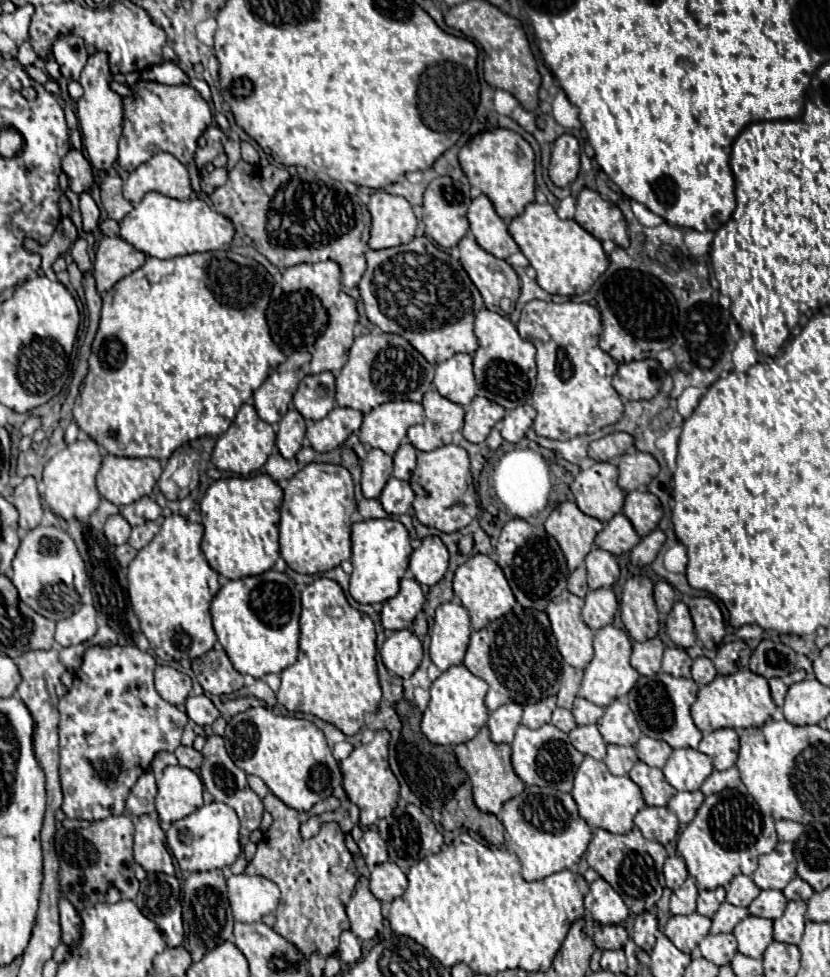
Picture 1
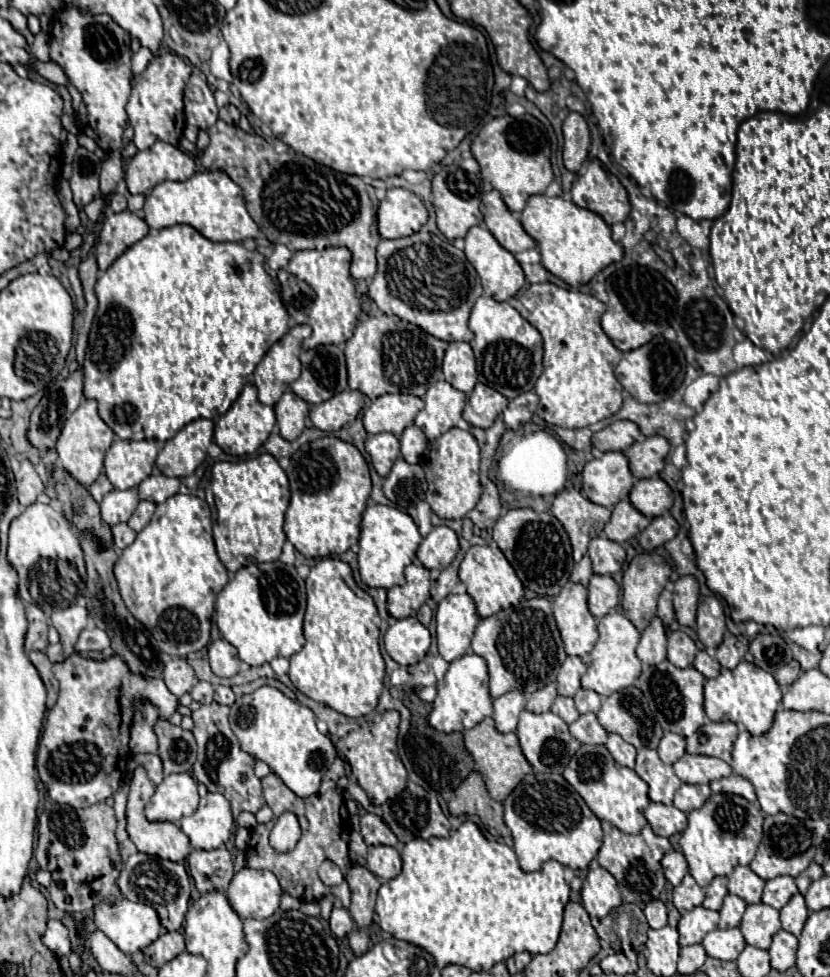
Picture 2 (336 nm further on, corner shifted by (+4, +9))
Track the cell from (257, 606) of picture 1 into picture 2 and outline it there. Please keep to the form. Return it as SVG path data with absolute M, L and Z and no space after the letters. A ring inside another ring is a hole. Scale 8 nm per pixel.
M282 561L242 567L216 599L218 629L222 637L238 649L242 661L254 667L268 663L274 657L290 657L304 647L304 611L304 579L294 567L288 567Z

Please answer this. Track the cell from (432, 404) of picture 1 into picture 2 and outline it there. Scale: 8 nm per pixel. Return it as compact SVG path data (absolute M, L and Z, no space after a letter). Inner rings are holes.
M446 381L434 383L424 395L424 409L416 415L414 423L426 433L428 439L436 439L454 427L464 411L466 395L454 389Z

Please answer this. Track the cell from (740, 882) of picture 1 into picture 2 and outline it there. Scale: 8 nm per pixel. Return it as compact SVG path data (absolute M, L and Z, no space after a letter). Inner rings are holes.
M736 867L728 877L728 891L742 897L746 903L760 903L764 879L760 879L750 867Z

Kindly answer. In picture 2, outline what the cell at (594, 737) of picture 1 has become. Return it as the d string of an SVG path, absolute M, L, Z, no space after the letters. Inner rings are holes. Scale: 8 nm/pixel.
M594 713L580 715L580 719L570 725L570 733L580 743L586 743L586 745L604 745L608 739L606 729L600 725L600 721Z

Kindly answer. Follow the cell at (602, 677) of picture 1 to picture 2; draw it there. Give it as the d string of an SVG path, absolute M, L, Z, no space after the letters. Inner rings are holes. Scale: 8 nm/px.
M616 611L604 615L598 621L598 631L600 631L600 639L590 653L590 665L588 665L586 675L582 677L582 687L592 689L602 697L608 697L616 691L622 691L634 685L642 673L642 663L634 653L640 641L640 631L630 623L626 615L616 613Z

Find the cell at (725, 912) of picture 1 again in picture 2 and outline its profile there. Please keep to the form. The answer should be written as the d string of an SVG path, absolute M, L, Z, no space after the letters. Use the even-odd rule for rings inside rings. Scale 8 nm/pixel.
M728 893L726 899L724 899L724 905L720 909L720 929L738 927L740 921L742 921L744 909L746 909L746 903L740 897Z

